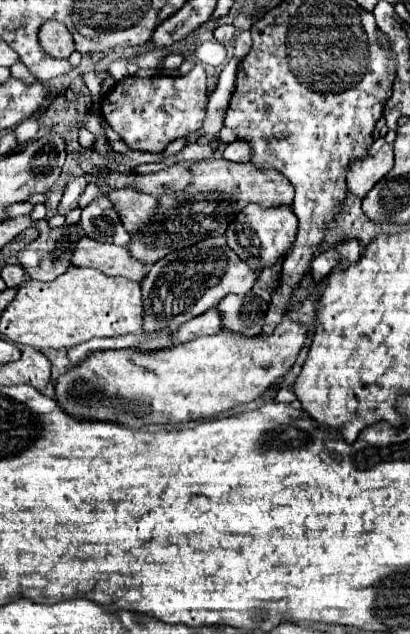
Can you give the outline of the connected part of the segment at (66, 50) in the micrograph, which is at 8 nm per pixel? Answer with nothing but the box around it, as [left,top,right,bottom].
[39,21,75,59]

